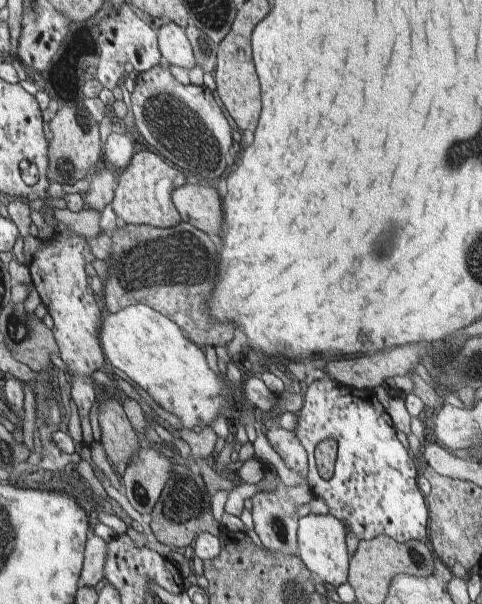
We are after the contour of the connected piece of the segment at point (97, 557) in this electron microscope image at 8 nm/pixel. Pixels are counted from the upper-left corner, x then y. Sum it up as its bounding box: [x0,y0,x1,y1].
[78,529,108,588]

